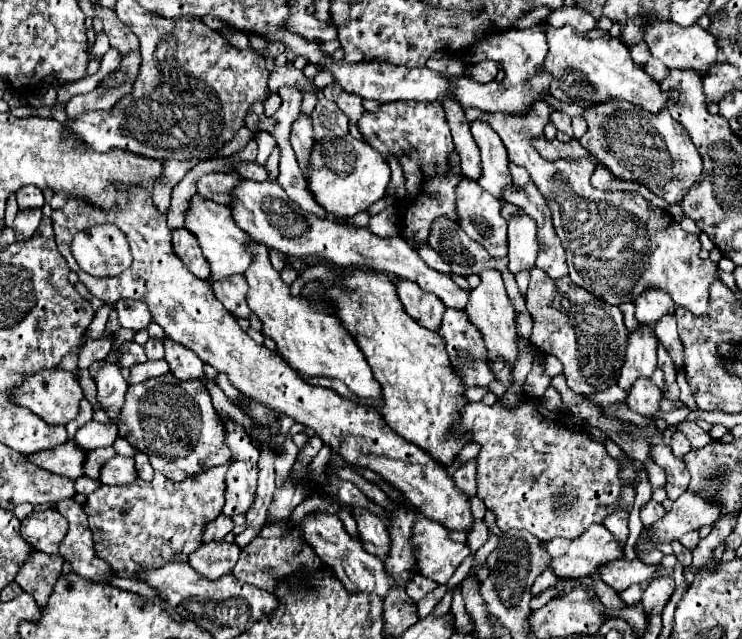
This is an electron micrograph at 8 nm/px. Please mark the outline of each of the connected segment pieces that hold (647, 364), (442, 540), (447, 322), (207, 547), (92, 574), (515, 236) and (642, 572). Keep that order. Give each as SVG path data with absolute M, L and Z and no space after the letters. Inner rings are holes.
M642 325L640 331L628 335L628 349L616 383L620 389L630 391L636 379L652 377L656 371L656 345L654 331L648 325Z
M420 517L414 523L412 545L420 575L436 581L438 585L448 583L456 567L470 553L466 543L452 541L446 527L440 527L440 523L432 523L426 517Z
M446 309L438 333L446 341L450 363L464 387L486 387L490 381L494 381L494 373L488 367L488 351L484 351L484 339L480 331L468 323L466 313Z
M212 541L204 543L196 549L192 557L188 557L188 563L206 579L220 579L222 575L230 573L236 565L240 555L240 549L236 543L226 541Z
M64 499L64 517L68 519L70 527L60 543L60 555L70 561L72 571L84 579L94 583L108 583L116 573L104 559L100 559L94 551L92 531L88 527L88 517L74 499Z
M522 213L508 223L508 269L512 275L520 271L530 271L536 265L538 241L536 241L536 223Z
M638 557L632 561L610 561L606 565L602 565L600 569L596 569L594 573L600 573L600 579L610 585L614 591L624 591L630 585L638 583L646 583L652 581L658 575L658 567L656 565L648 565L644 561L640 561Z

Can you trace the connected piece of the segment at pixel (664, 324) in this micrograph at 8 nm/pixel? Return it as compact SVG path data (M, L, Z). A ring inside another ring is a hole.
M668 315L668 317L660 319L660 321L654 325L654 331L656 331L656 337L660 339L660 343L668 349L668 353L670 353L670 357L672 357L672 361L674 361L676 373L684 371L684 349L682 349L684 345L680 343L674 315Z

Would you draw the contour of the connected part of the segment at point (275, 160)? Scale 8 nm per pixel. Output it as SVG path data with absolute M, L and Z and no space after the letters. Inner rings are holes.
M276 146L264 165L269 173L268 177L269 181L275 181L279 175L278 169L279 159L280 159L280 150L279 147Z

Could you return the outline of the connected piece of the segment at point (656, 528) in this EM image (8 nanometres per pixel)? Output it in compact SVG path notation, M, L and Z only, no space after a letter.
M684 493L674 501L674 509L670 509L664 519L656 521L650 527L644 527L642 535L636 541L638 553L648 553L660 543L672 543L678 541L688 531L700 529L704 525L712 525L716 517L720 515L720 509L712 503L704 503L704 499Z

